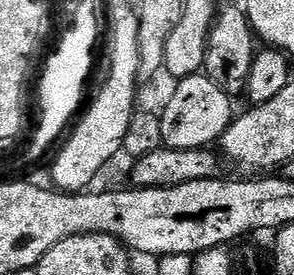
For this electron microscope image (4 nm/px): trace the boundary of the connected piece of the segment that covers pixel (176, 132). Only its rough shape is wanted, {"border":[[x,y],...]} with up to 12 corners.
{"border":[[202,72],[180,77],[159,113],[164,146],[214,146],[233,99]]}

